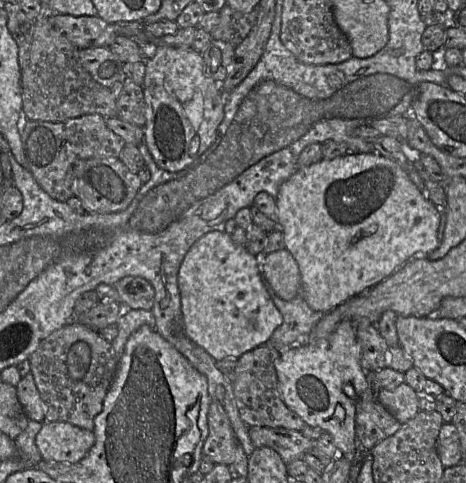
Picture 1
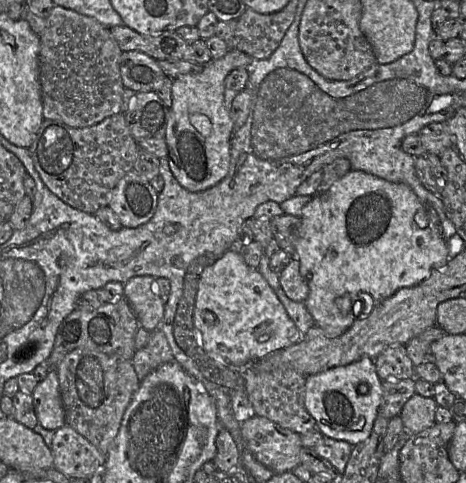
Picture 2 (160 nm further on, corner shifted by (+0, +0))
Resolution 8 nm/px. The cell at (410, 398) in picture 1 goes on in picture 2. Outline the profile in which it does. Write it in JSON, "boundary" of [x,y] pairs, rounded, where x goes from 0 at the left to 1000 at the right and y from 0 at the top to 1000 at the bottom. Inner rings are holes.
{"boundary":[[[891,814],[867,836],[856,859],[869,892],[888,899],[933,880],[933,853],[940,841],[929,822],[918,824]]]}

